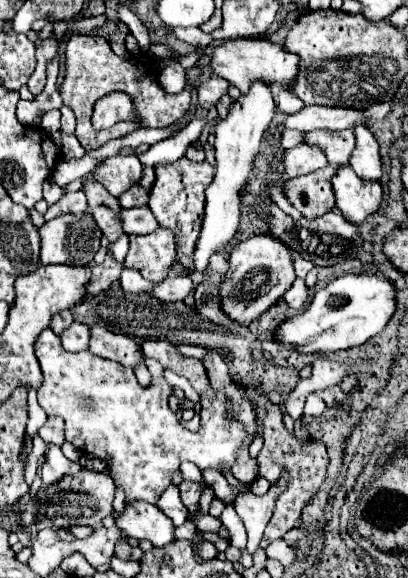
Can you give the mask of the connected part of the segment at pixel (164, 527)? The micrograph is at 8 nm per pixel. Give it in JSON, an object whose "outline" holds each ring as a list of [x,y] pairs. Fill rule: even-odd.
{"outline":[[[134,502],[132,508],[126,506],[126,512],[116,518],[118,528],[136,538],[136,540],[150,540],[154,546],[162,548],[170,544],[174,538],[174,524],[160,512],[160,508],[146,504],[146,502]]]}

